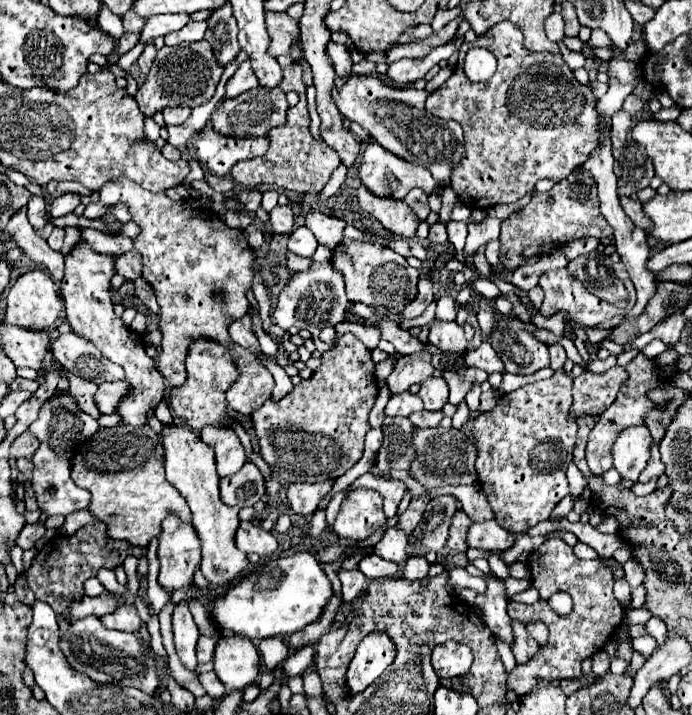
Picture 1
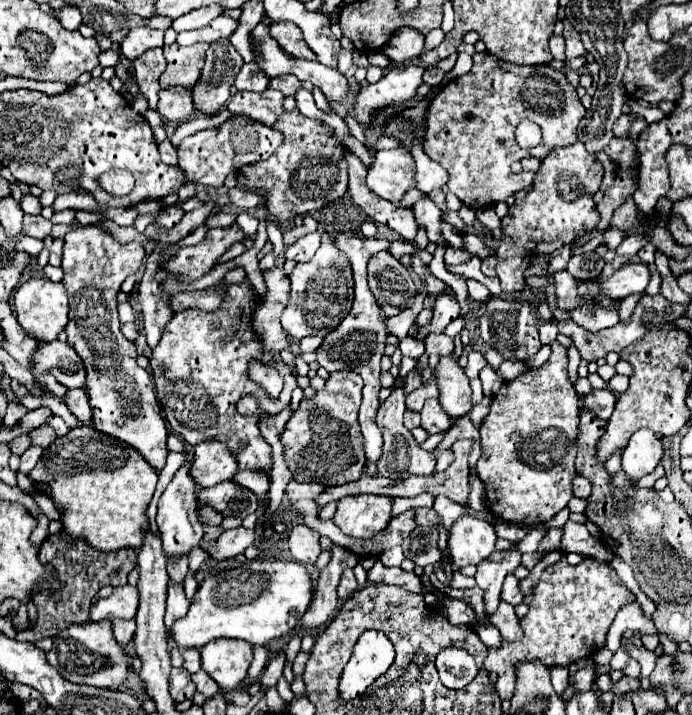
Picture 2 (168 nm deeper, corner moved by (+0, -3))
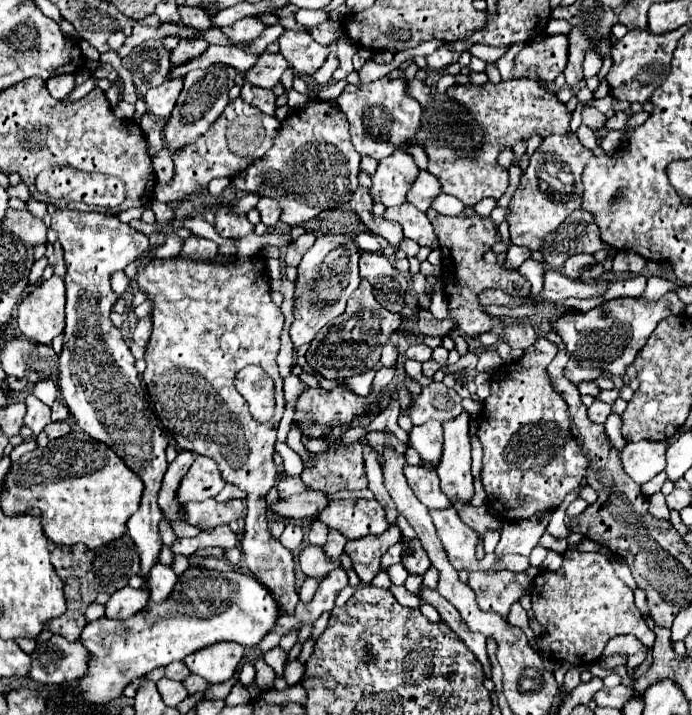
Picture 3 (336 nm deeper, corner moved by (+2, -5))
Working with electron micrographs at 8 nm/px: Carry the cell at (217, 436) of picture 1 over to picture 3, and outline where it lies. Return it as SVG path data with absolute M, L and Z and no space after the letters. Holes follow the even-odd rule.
M198 455L194 465L180 481L180 487L176 491L176 501L180 505L188 501L204 501L208 497L216 497L216 493L220 493L224 485L226 483L222 481L216 469L216 461L212 461L210 457Z

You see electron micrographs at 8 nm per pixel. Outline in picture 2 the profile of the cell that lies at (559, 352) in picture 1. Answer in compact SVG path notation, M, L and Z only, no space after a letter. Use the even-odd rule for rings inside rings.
M544 345L542 347L542 351L534 357L534 359L530 359L530 363L528 363L528 367L530 369L540 369L548 359L550 359L550 353L552 353L552 349L550 349L550 345Z

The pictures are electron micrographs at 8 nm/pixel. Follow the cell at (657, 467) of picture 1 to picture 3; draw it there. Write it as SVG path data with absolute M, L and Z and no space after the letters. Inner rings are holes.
M661 492L649 497L650 507L649 512L657 519L670 519L669 508L667 506L665 496Z

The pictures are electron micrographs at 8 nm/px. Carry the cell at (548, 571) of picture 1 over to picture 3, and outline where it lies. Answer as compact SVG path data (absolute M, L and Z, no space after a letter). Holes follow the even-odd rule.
M566 551L558 571L542 571L532 583L532 611L536 621L546 627L538 637L538 647L560 661L570 663L596 663L602 657L606 643L618 635L634 635L646 647L654 645L654 632L640 617L632 589L620 581L608 561L600 553ZM546 645L546 649L542 647Z

